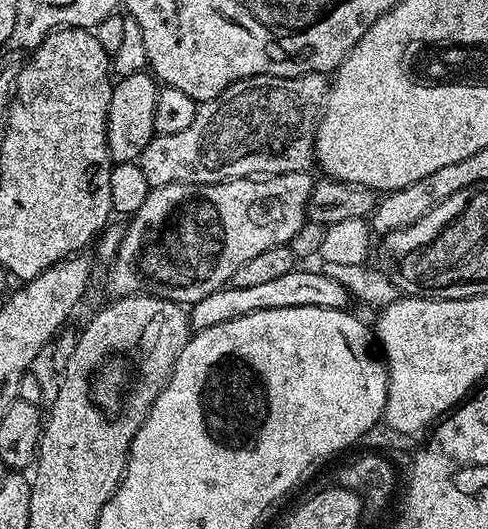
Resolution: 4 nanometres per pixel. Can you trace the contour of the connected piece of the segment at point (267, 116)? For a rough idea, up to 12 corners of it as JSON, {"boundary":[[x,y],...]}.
{"boundary":[[325,74],[253,75],[136,162],[153,189],[305,171]]}

